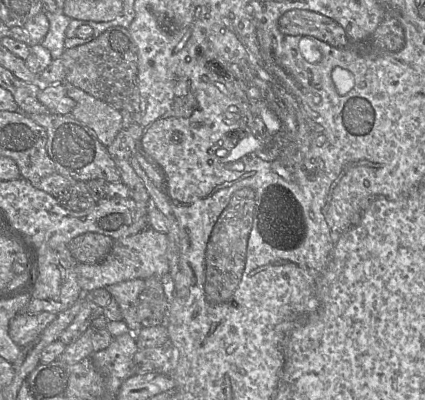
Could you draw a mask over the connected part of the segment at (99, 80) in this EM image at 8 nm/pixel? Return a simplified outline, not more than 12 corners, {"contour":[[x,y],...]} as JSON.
{"contour":[[113,26],[61,55],[65,82],[122,116],[107,151],[130,197],[150,196],[130,160],[141,134],[137,48]]}

